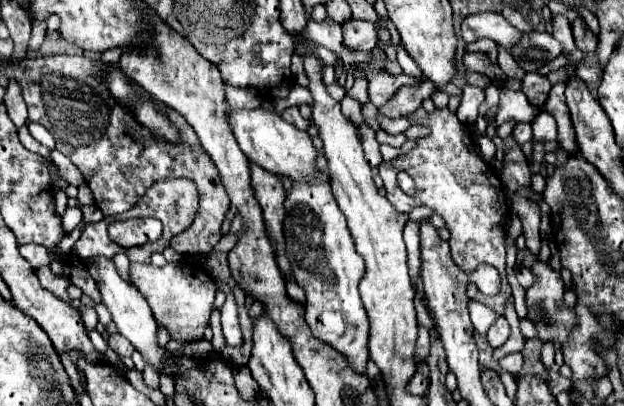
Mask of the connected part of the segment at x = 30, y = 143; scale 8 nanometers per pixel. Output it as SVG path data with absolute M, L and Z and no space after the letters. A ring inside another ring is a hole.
M19 128L18 136L21 143L28 149L34 153L42 155L47 160L52 160L50 156L50 149L46 146L40 144L36 141L30 134L28 128Z

